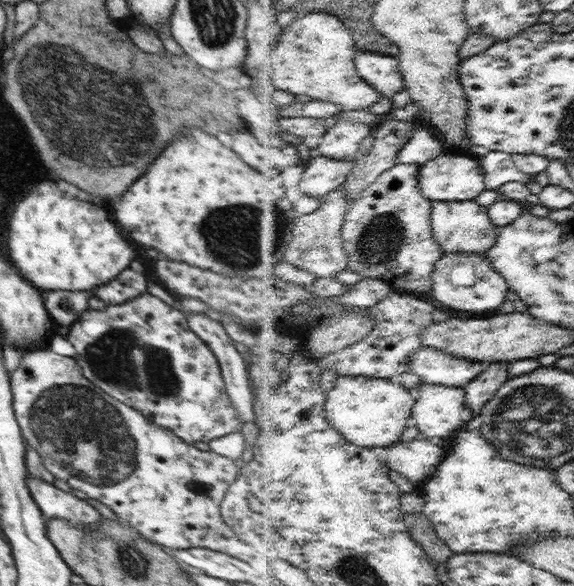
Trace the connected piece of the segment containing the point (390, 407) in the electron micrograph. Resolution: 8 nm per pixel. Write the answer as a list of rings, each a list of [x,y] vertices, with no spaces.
[[[339,375],[335,387],[328,392],[327,417],[351,444],[371,448],[393,446],[401,442],[405,430],[413,423],[416,398],[416,391],[411,391],[400,380]]]

